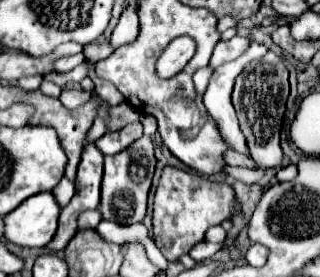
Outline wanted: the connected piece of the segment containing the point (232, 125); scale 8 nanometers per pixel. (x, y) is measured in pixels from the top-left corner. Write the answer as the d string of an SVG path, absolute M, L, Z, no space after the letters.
M253 42L243 56L215 68L211 82L207 86L207 92L203 94L203 104L209 112L209 116L215 120L223 140L227 140L227 146L239 154L245 154L245 156L249 156L249 148L247 148L245 136L237 124L235 108L231 104L231 92L233 92L235 78L243 72L243 68L249 62L263 58L265 54L267 54L267 48L263 44Z

